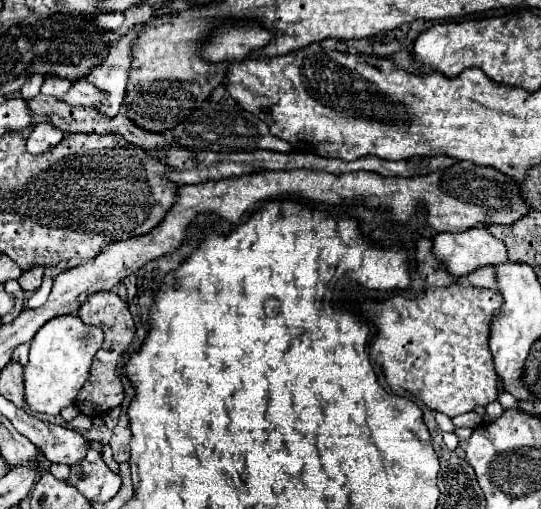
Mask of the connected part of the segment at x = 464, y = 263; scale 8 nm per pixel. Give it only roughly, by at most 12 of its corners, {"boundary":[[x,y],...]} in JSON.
{"boundary":[[486,228],[434,238],[434,256],[462,278],[506,262],[506,246]]}

